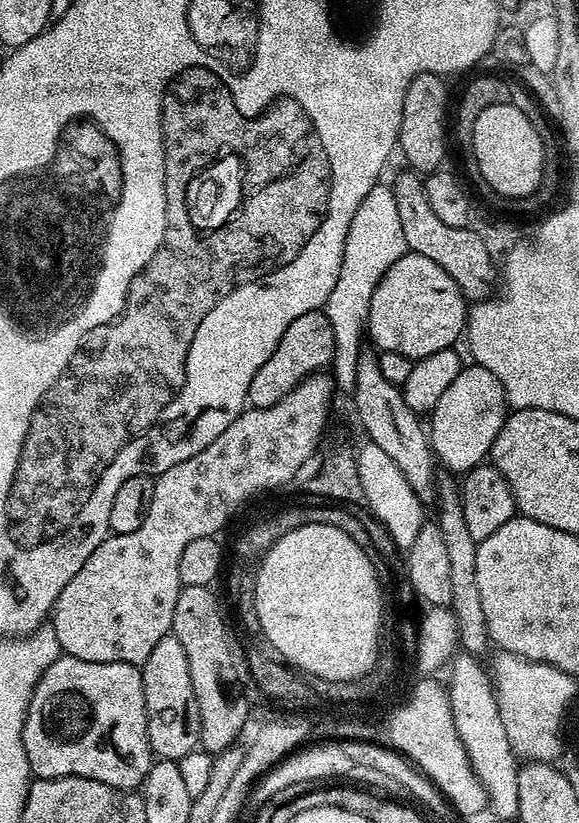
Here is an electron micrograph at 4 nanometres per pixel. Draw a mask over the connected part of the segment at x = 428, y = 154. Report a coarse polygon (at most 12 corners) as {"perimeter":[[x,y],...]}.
{"perimeter":[[420,72],[402,102],[399,151],[435,172],[448,152],[445,77]]}

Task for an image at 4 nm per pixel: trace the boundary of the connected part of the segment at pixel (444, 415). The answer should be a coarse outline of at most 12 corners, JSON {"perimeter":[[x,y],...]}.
{"perimeter":[[472,362],[430,413],[432,451],[452,472],[489,459],[510,411]]}

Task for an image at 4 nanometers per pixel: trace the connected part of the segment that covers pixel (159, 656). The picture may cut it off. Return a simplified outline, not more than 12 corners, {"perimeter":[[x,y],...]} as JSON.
{"perimeter":[[174,635],[140,668],[146,734],[159,759],[200,742],[198,698]]}

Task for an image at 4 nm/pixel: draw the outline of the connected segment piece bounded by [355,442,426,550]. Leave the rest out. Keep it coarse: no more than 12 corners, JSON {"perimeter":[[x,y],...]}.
{"perimeter":[[370,442],[355,449],[364,504],[406,550],[426,506]]}

